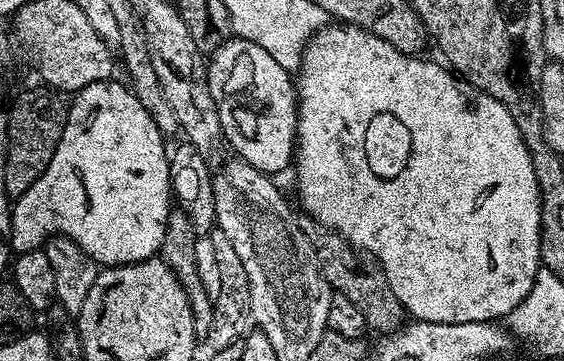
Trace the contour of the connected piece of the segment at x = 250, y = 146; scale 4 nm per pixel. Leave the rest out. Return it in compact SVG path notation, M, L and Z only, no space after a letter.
M231 36L229 41L209 54L207 69L209 93L220 115L223 138L237 152L235 154L267 175L277 174L277 169L284 168L289 161L291 164L298 139L299 102L291 70L280 67L280 63L276 63L276 59L272 59L272 55L264 51L264 47L236 36Z

